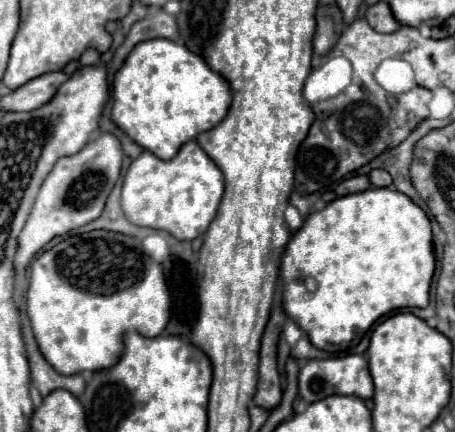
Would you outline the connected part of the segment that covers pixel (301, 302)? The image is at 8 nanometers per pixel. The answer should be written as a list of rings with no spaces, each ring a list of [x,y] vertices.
[[[369,188],[329,202],[323,210],[307,216],[281,260],[283,310],[293,318],[317,348],[327,344],[355,342],[375,320],[399,308],[427,308],[429,288],[435,274],[431,222],[407,194],[395,188]]]

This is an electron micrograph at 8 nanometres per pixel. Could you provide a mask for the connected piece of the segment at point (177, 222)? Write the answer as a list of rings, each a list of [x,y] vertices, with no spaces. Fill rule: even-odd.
[[[191,140],[191,142],[183,144],[183,148],[179,150],[179,154],[173,160],[161,160],[147,150],[141,152],[141,156],[131,162],[127,176],[123,180],[121,206],[123,206],[125,216],[137,226],[165,230],[171,236],[175,236],[177,240],[195,240],[197,236],[205,234],[211,220],[215,218],[217,208],[221,204],[221,196],[223,196],[221,170],[217,168],[217,164],[213,164],[213,160],[209,160],[209,156],[205,156],[205,152],[201,152],[201,146],[195,140]]]

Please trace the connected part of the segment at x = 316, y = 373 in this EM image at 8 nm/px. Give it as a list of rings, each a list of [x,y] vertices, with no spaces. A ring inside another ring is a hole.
[[[347,354],[339,358],[325,358],[325,360],[307,360],[305,366],[299,370],[299,396],[311,404],[323,400],[331,394],[353,394],[359,398],[373,396],[373,378],[369,376],[367,358],[361,354]]]

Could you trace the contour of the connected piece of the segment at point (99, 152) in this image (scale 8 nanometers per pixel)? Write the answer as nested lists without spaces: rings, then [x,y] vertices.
[[[101,132],[97,134],[83,150],[79,150],[73,156],[63,156],[57,160],[49,176],[45,178],[35,204],[31,208],[31,214],[17,238],[17,252],[15,252],[15,272],[23,274],[31,262],[31,258],[43,250],[47,242],[51,242],[55,236],[67,234],[69,230],[81,228],[93,220],[97,220],[105,208],[107,196],[113,190],[115,182],[121,174],[121,162],[123,162],[123,148],[115,134]]]

